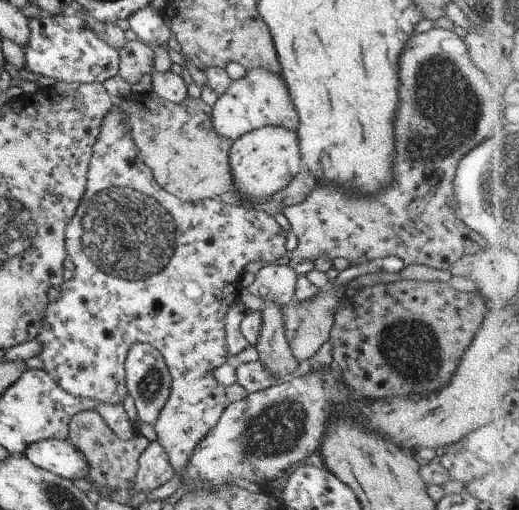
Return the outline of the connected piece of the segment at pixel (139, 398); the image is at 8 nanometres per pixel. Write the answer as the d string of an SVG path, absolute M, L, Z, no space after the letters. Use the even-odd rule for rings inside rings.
M134 343L128 347L124 362L125 387L133 398L137 420L153 425L169 395L171 378L159 350L148 343Z

